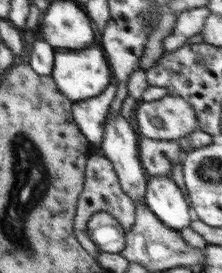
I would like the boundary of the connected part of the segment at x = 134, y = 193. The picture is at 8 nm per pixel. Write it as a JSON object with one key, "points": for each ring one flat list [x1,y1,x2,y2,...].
{"points":[[121,111,115,115,107,113,101,141,102,153,113,164,121,189,131,197,134,204,145,201,149,188,149,175,139,159,139,138]]}

